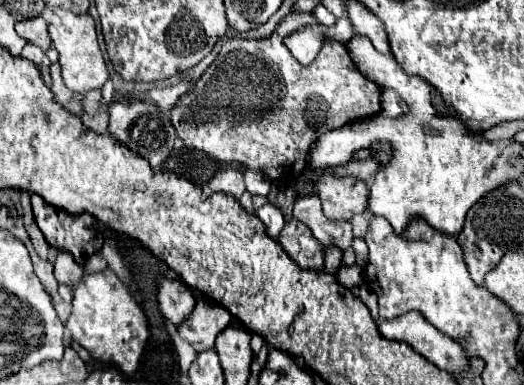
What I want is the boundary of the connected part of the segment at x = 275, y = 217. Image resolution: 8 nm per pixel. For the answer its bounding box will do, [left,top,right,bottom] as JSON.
[255,203,285,239]

